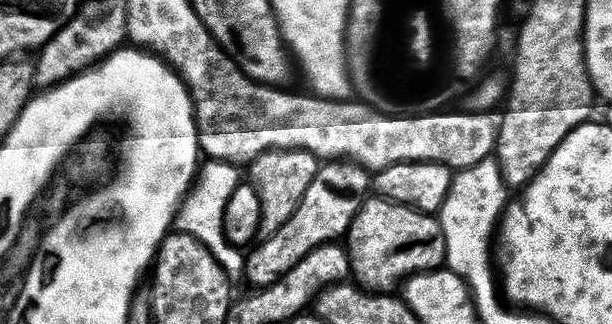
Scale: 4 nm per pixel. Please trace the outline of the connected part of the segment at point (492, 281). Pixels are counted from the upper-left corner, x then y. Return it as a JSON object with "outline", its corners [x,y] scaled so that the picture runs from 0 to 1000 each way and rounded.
{"outline":[[[796,491],[778,503],[778,515],[765,515],[743,531],[739,577],[722,630],[719,679],[722,685],[722,710],[729,728],[729,799],[725,818],[734,840],[761,867],[761,883],[768,889],[770,904],[778,892],[801,892],[810,904],[815,901],[817,880],[810,864],[810,818],[804,802],[804,781],[801,793],[799,744],[806,719],[809,728],[820,660],[827,651],[830,630],[827,593],[830,593],[830,574],[824,549],[820,549],[820,519],[815,515],[812,494]]]}

